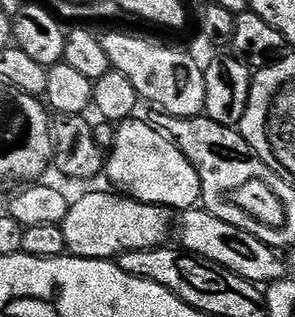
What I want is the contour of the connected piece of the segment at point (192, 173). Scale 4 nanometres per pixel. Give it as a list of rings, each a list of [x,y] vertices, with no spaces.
[[[129,118],[116,128],[111,151],[106,156],[106,173],[117,193],[143,204],[157,204],[171,210],[187,210],[201,203],[198,170],[155,123]]]

